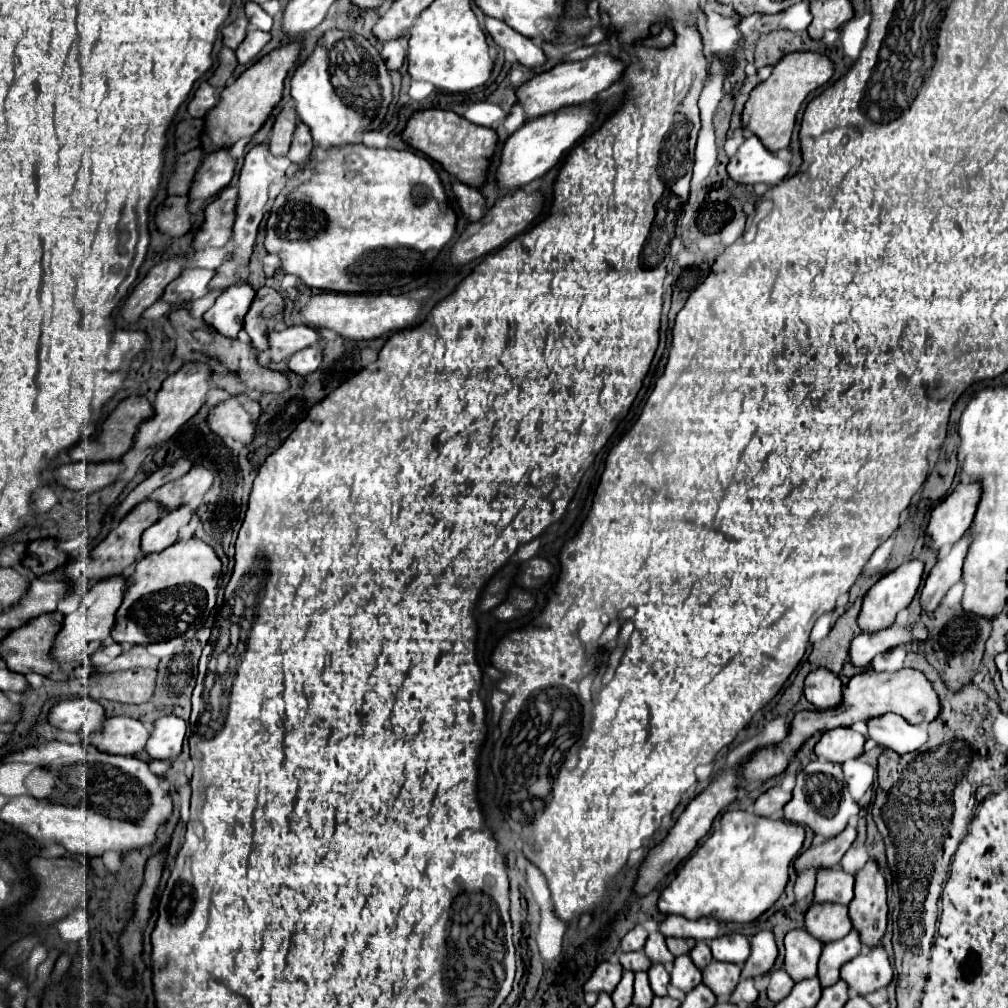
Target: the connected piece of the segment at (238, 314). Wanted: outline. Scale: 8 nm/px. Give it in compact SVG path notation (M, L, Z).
M238 282L226 288L214 302L214 306L204 314L204 320L216 328L216 332L236 338L242 330L246 312L250 310L256 290L248 282Z

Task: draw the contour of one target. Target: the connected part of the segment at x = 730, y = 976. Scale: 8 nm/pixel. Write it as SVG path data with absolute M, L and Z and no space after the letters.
M712 960L704 970L702 970L702 982L718 996L718 998L728 998L732 990L736 988L740 980L740 966L738 964L726 964Z

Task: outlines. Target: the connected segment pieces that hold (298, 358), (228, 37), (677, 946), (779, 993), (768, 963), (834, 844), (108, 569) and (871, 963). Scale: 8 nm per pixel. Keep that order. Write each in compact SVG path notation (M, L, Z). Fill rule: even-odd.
M310 346L310 348L304 348L300 352L296 352L290 360L288 360L288 368L300 376L308 376L312 374L314 370L320 368L324 360L324 354L322 354L322 346Z
M242 16L242 18L238 18L236 22L232 22L230 26L226 26L226 28L222 30L222 34L224 34L224 44L226 44L228 48L236 50L236 46L240 46L240 42L246 38L246 32L248 32L248 18Z
M666 938L666 944L674 956L682 956L694 948L696 940L692 940L692 938Z
M780 968L780 970L772 970L770 972L770 984L768 984L768 998L772 1002L780 1002L782 998L786 998L790 994L794 986L794 980L790 978L790 974Z
M766 930L758 932L756 936L752 936L750 942L752 942L752 954L742 966L742 978L756 978L770 972L778 956L778 948L772 932Z
M850 822L840 834L836 834L834 838L828 838L816 846L810 846L808 850L804 850L798 860L794 862L794 868L800 872L808 866L816 866L816 868L822 868L822 866L836 866L844 852L850 848L850 844L854 842L856 838L856 822Z
M144 500L140 502L136 508L132 508L120 522L118 526L94 548L92 552L92 558L88 560L88 564L82 564L82 556L72 560L66 568L66 574L70 576L70 580L74 582L74 588L82 588L82 584L86 580L102 580L102 578L108 578L108 576L116 576L116 574L124 574L124 576L130 576L132 574L132 566L136 564L136 558L140 554L140 536L146 528L150 528L154 522L158 522L160 514L164 512L164 508L160 508L158 502L154 500Z
M876 944L868 954L858 954L852 962L846 962L840 968L840 978L862 996L888 986L892 980L892 966L884 946Z

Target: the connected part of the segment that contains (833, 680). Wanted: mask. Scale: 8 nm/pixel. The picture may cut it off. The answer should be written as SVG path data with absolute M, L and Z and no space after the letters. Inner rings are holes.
M814 670L806 678L804 696L812 702L818 710L830 710L840 706L842 702L842 682L836 674L828 670Z

